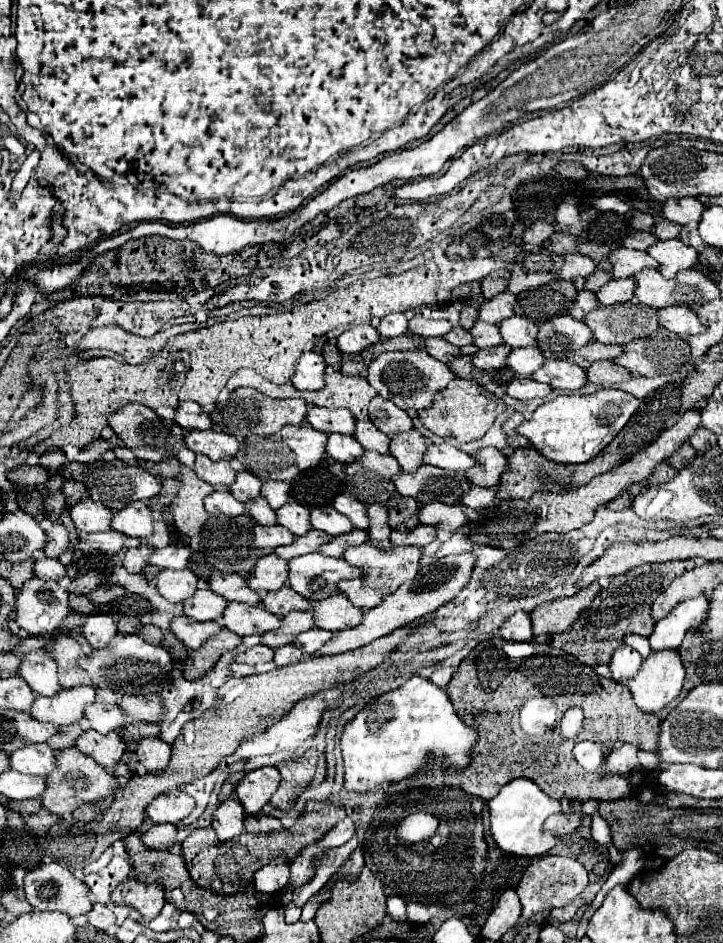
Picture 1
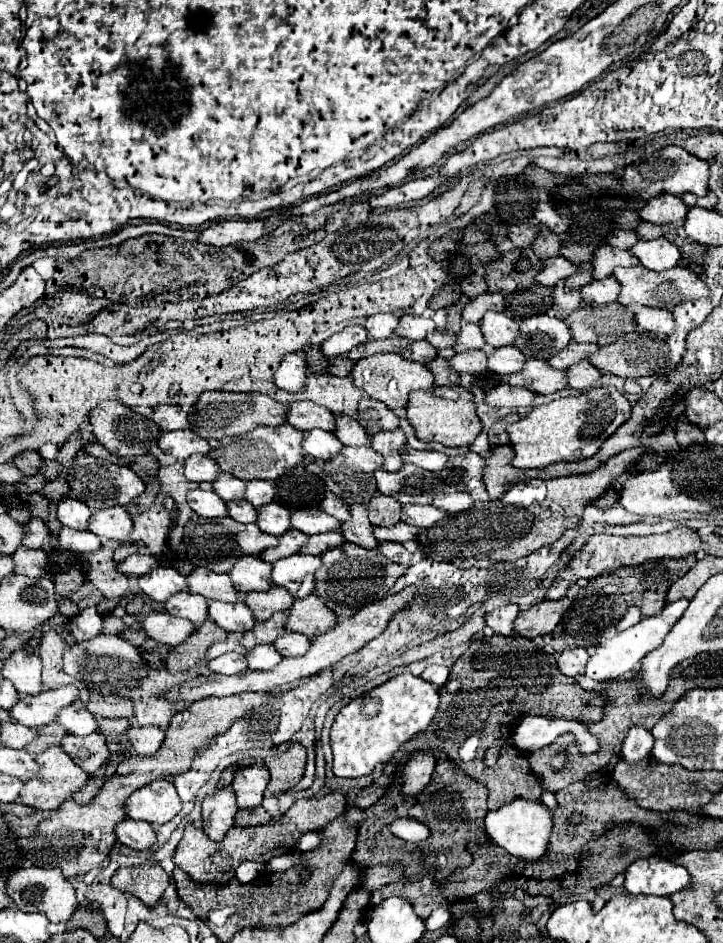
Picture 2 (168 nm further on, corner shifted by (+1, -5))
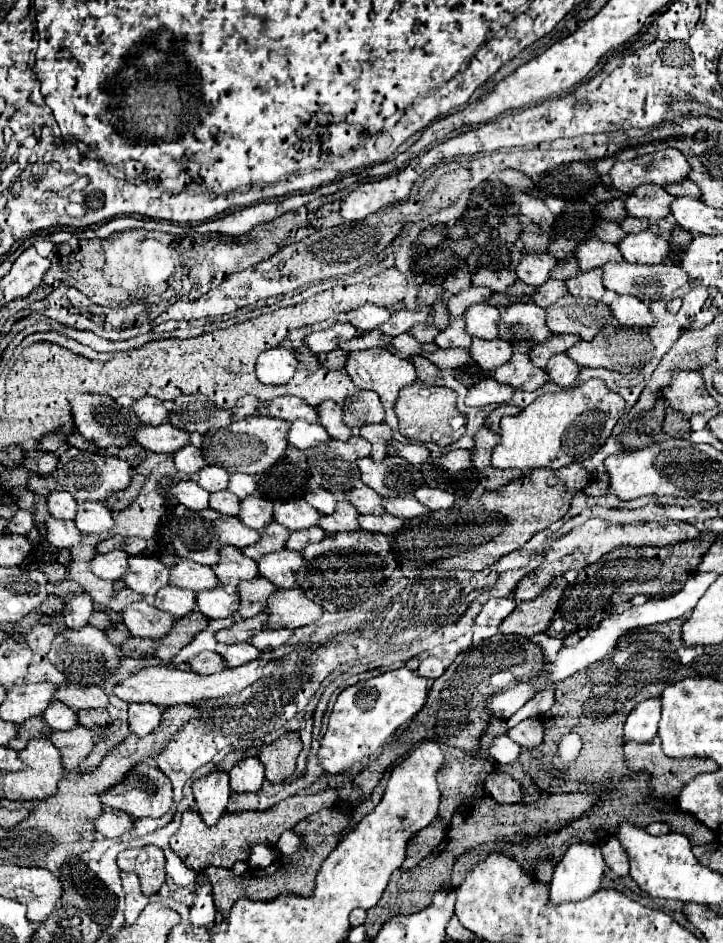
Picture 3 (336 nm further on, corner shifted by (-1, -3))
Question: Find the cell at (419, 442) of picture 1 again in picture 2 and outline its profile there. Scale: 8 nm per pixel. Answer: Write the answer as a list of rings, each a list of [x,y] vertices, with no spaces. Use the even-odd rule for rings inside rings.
[[[391,430],[391,432],[379,432],[369,436],[371,448],[375,448],[383,456],[383,470],[399,470],[403,460],[399,454],[399,448],[405,446],[405,434],[401,430]]]

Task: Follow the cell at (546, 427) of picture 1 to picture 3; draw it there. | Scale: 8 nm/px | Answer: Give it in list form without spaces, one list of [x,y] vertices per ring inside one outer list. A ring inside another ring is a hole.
[[[587,380],[577,388],[543,394],[521,414],[501,420],[501,442],[495,446],[491,464],[495,468],[561,468],[589,458],[605,444],[617,420],[625,414],[625,400],[603,380]]]

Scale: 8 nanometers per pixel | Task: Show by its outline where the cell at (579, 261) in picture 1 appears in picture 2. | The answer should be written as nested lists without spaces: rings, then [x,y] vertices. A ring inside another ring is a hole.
[[[557,256],[557,258],[547,258],[543,262],[543,270],[535,276],[535,280],[543,286],[555,286],[555,282],[559,280],[565,280],[567,276],[575,274],[577,266],[571,264],[567,258],[563,256]]]

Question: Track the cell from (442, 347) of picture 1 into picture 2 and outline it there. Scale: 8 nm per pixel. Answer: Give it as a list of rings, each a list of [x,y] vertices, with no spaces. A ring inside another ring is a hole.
[[[415,340],[415,342],[411,342],[411,346],[407,350],[403,350],[401,356],[407,360],[425,364],[425,362],[431,362],[433,358],[437,358],[437,350],[427,340]]]

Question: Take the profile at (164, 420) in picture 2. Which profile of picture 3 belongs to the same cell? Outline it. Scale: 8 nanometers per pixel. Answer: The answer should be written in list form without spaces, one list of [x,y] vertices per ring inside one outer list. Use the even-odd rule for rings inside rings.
[[[143,396],[133,404],[133,410],[141,418],[143,424],[161,426],[161,424],[169,422],[169,408],[165,406],[165,402],[157,400],[157,398]]]

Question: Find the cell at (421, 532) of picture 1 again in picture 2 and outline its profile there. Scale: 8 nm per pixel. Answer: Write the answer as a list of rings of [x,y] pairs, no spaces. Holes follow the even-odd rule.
[[[395,524],[391,528],[381,528],[381,526],[375,526],[375,538],[379,542],[383,540],[389,540],[389,542],[409,542],[409,540],[417,540],[417,528],[415,526],[409,526],[409,524]]]

